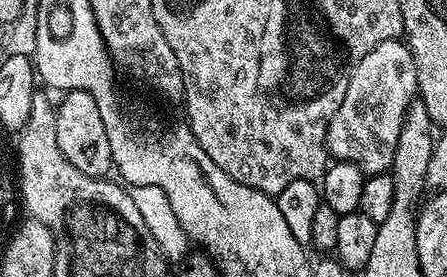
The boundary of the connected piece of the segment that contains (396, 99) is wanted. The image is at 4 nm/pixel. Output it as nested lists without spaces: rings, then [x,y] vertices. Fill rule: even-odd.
[[[401,40],[385,41],[372,47],[372,51],[349,70],[340,111],[336,111],[326,132],[327,154],[336,161],[356,163],[367,175],[387,172],[396,155],[400,123],[404,123],[404,115],[417,91],[416,63],[406,44]]]

